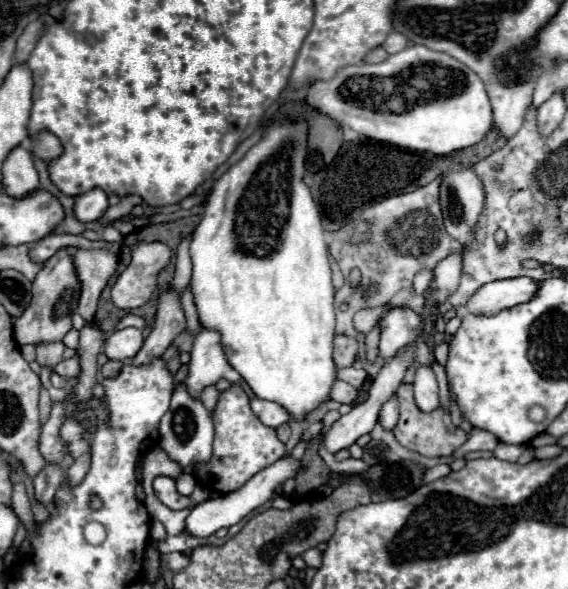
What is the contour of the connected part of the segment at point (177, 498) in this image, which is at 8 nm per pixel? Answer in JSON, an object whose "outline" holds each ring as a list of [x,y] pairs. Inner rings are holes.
{"outline":[[[156,476],[154,478],[154,492],[172,510],[182,510],[199,504],[202,500],[209,499],[209,490],[203,483],[199,484],[190,496],[182,496],[174,488],[174,480],[168,476]],[[203,494],[203,497],[202,497]]]}

